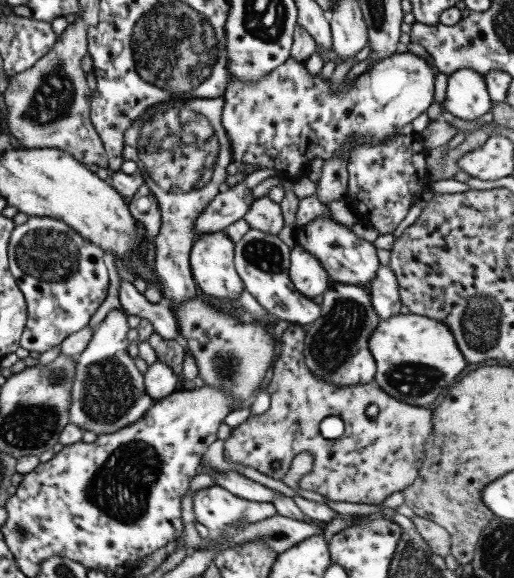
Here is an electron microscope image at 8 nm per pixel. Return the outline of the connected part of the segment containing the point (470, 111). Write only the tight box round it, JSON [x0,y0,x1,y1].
[443,69,491,120]

